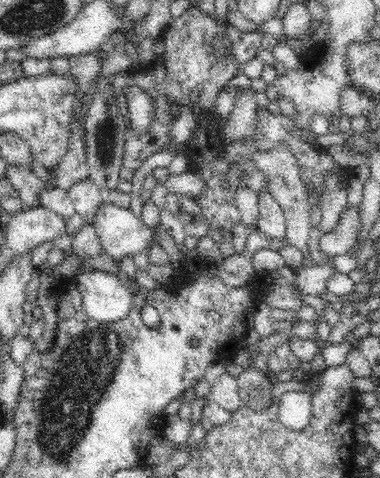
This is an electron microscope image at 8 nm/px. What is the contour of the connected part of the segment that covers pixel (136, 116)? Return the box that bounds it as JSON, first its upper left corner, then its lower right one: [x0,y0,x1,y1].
[121,85,156,133]

